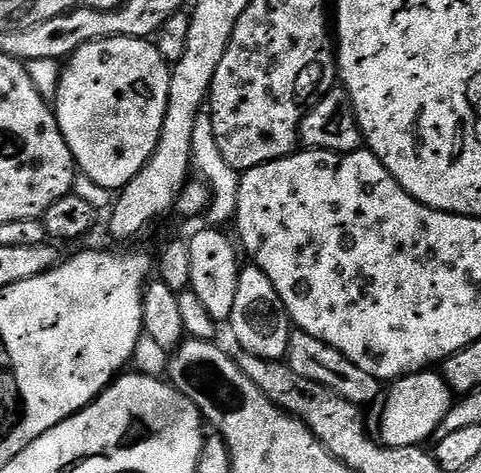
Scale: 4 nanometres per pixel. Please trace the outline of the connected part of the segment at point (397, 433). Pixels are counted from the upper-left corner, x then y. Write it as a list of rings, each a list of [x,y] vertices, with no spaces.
[[[429,368],[420,371],[419,374],[408,374],[405,378],[398,378],[391,383],[386,390],[386,398],[388,394],[388,411],[384,414],[384,419],[381,420],[380,434],[378,433],[379,441],[386,446],[419,446],[427,443],[427,438],[430,439],[435,435],[437,428],[442,424],[442,420],[446,416],[446,412],[450,409],[454,401],[452,390],[448,387],[449,379],[443,378],[440,374],[435,374],[435,369]]]

